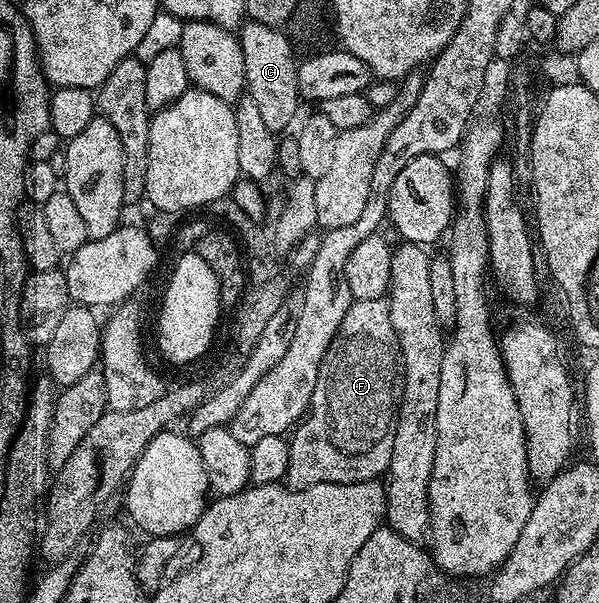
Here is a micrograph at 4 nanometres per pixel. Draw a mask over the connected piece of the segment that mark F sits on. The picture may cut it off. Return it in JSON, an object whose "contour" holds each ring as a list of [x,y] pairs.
{"contour":[[[388,300],[354,301],[347,315],[343,315],[343,323],[339,323],[339,331],[335,331],[335,339],[331,339],[323,363],[319,363],[309,411],[288,438],[289,458],[284,484],[291,489],[306,489],[312,485],[354,485],[360,481],[378,480],[388,473],[402,395],[401,348],[395,327],[391,325]]]}

